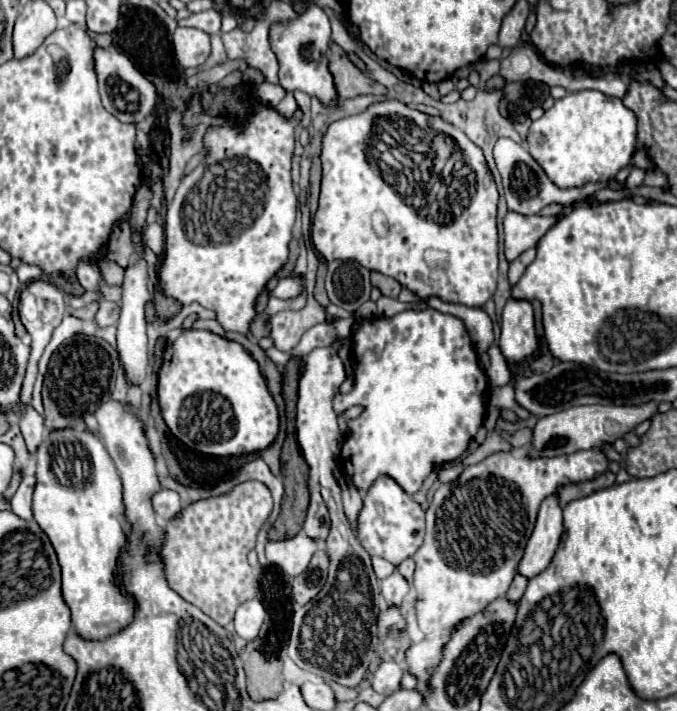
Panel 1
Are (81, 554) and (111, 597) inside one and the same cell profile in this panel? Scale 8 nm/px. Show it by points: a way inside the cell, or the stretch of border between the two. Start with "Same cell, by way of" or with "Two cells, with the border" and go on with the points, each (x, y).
Same cell, by way of (82, 575), (101, 591), (111, 593)

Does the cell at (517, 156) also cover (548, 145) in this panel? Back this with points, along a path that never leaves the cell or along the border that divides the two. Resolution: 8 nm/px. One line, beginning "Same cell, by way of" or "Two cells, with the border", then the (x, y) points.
Two cells, with the border (525, 145), (528, 153), (544, 169), (544, 173), (547, 173), (550, 181), (556, 187), (569, 189), (582, 188), (586, 185)

